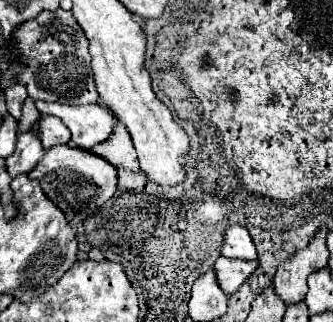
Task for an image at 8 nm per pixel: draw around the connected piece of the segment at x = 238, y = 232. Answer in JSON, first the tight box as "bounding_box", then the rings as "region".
{"bounding_box":[222,226,258,260],"region":[[[230,226],[226,230],[222,256],[234,258],[234,260],[258,260],[256,246],[244,226]]]}

